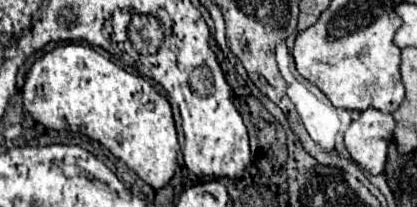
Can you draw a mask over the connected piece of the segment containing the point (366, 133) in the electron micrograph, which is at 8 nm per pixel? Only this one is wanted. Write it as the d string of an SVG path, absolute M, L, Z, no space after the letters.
M367 109L345 131L347 151L351 153L353 161L371 175L379 175L385 167L393 125L395 121L391 115L377 109Z

